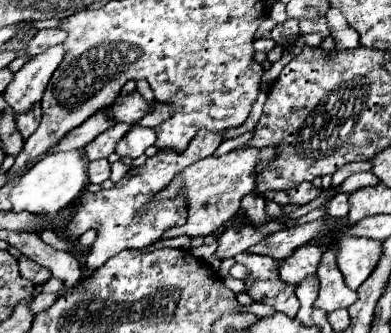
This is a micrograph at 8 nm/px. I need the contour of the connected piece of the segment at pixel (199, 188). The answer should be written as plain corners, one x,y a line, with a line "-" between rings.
246,148
246,150
234,150
224,156
208,156
186,170
178,174
162,192
158,192
154,198
178,198
182,196
186,202
188,218
184,226
172,226
162,234
162,240
166,238
176,238
176,236
208,236
216,230
220,230
238,210
240,210
240,200
250,194
256,186
254,182
254,172
270,162
274,158
272,148

